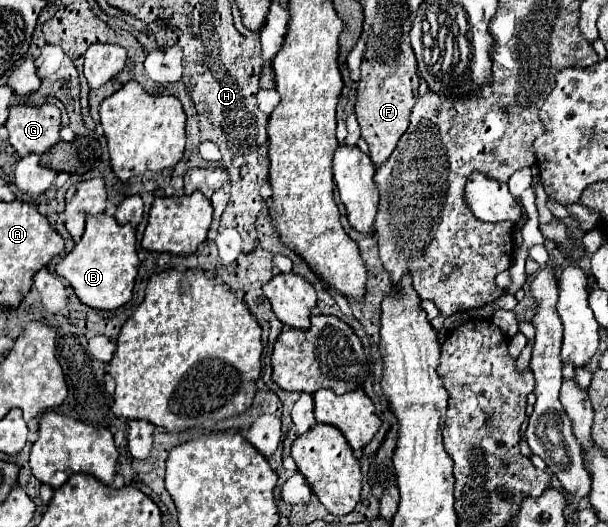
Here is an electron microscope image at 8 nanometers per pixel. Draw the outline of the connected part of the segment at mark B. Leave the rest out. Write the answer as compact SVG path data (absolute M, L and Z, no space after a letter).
M89 216L79 244L57 264L57 274L75 290L77 298L97 310L115 310L133 296L133 284L139 270L137 238L133 226L121 226L113 216Z

